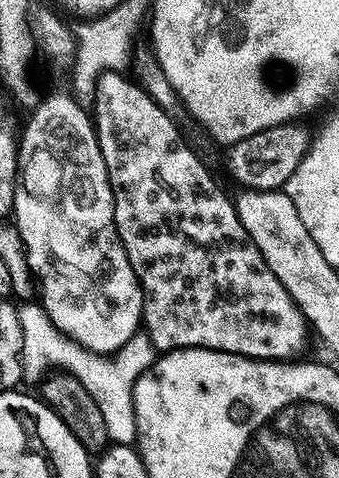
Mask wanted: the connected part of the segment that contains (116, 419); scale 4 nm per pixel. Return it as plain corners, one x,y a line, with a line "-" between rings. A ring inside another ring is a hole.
35,301
24,302
18,308
20,327
23,333
21,346
22,380
27,384
38,382
37,375
53,367
76,377
85,390
99,406
105,420
108,440
114,444
131,445
136,442
137,426
135,425
133,391
137,379
157,358
157,353
150,344
148,335
138,333
127,341
111,356
97,355
93,351
83,350
78,343
71,341
46,316
46,311

